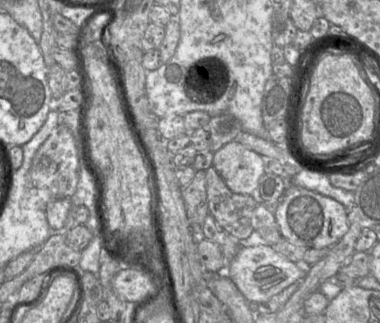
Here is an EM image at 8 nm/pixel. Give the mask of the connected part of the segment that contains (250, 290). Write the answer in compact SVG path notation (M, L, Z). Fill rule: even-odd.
M261 244L240 247L225 273L250 304L258 304L267 302L292 283L300 282L307 273L307 267L288 260L272 246Z

